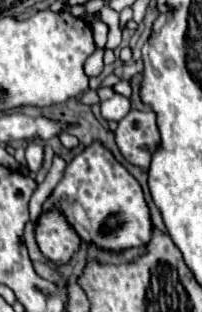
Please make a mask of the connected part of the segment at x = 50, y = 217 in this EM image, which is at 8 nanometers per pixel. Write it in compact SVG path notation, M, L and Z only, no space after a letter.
M57 208L41 214L35 226L35 238L43 256L55 264L67 264L81 246L79 234Z

